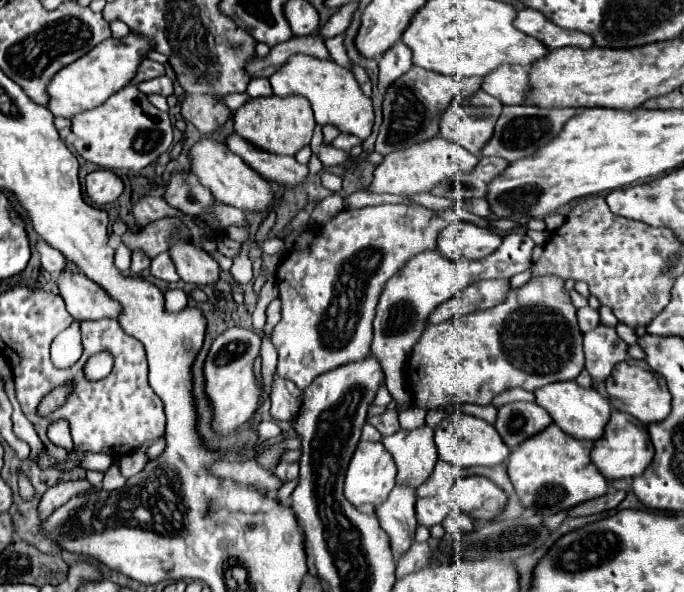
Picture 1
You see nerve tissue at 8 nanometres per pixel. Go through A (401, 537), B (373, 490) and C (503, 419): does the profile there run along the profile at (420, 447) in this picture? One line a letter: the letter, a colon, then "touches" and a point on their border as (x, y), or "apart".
A: touches (407, 485)
B: touches (392, 458)
C: apart

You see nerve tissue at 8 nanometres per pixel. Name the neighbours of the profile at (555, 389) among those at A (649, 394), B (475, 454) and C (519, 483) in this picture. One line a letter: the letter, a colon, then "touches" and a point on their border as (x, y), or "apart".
A: touches (610, 404)
B: apart
C: touches (569, 433)

